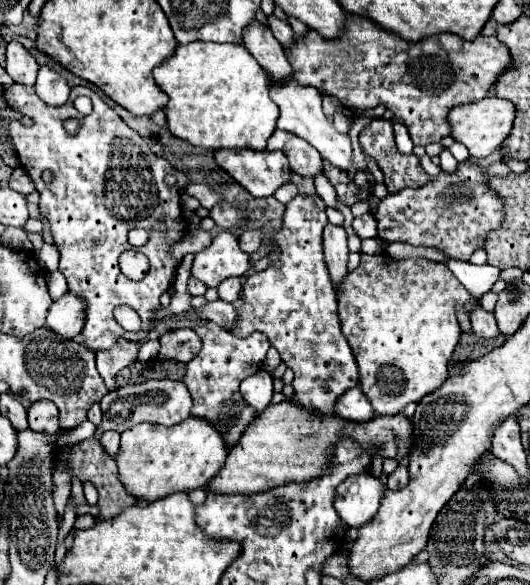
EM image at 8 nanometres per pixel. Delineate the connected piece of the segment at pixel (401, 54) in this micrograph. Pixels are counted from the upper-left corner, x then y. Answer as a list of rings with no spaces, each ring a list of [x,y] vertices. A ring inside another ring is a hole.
[[[350,16],[348,22],[346,22],[346,28],[344,28],[344,34],[342,38],[338,40],[324,40],[318,32],[310,30],[306,36],[296,36],[296,44],[286,50],[286,56],[288,56],[288,62],[292,64],[292,70],[294,70],[294,78],[296,82],[300,82],[302,86],[314,86],[318,88],[322,94],[328,94],[328,96],[336,96],[344,106],[352,108],[352,110],[368,110],[368,108],[376,108],[378,104],[384,104],[392,114],[392,122],[400,122],[408,128],[410,132],[410,138],[414,144],[420,144],[420,146],[426,146],[430,142],[440,142],[444,136],[450,136],[450,124],[448,124],[448,112],[458,106],[458,104],[468,104],[468,102],[474,102],[474,100],[480,100],[480,98],[486,98],[492,90],[492,86],[496,84],[496,80],[500,78],[500,74],[504,74],[508,70],[508,66],[512,64],[512,52],[500,44],[500,40],[496,36],[478,36],[476,40],[464,40],[456,34],[434,34],[434,36],[428,36],[420,42],[406,42],[402,38],[398,38],[396,34],[392,32],[386,32],[382,30],[378,24],[374,24],[370,18],[362,18],[362,16]]]

